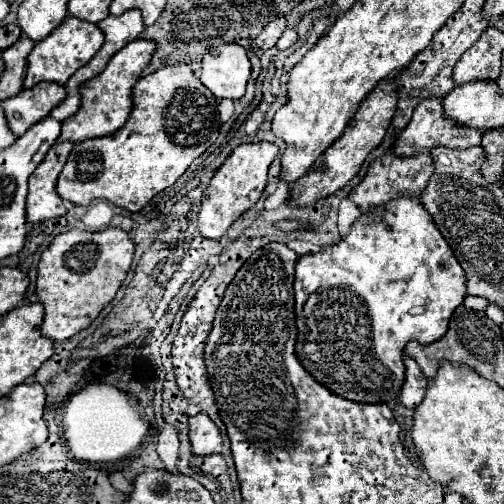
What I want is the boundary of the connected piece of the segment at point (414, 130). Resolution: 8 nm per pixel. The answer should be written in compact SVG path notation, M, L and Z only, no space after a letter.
M428 96L424 98L414 114L412 114L412 120L408 122L408 126L400 132L400 136L396 138L396 144L394 144L394 152L398 156L414 156L418 152L426 152L434 146L448 146L448 148L470 148L470 146L478 146L480 140L482 140L484 132L476 130L476 128L468 128L468 126L462 126L454 120L450 120L448 116L444 116L444 104L442 104L442 98L440 96Z

